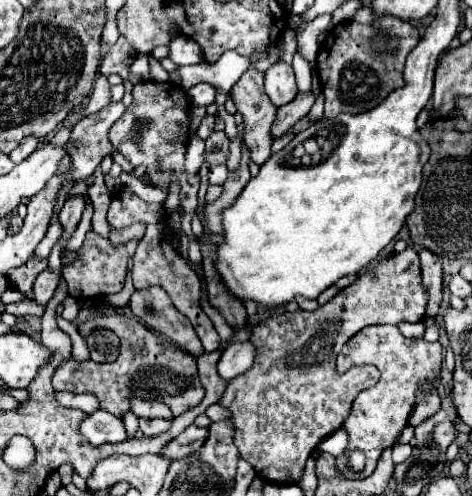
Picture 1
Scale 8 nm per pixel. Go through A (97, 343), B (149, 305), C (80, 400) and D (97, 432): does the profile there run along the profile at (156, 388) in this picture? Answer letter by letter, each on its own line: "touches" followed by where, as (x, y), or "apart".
A: touches (119, 350)
B: touches (162, 335)
C: touches (83, 392)
D: touches (111, 412)

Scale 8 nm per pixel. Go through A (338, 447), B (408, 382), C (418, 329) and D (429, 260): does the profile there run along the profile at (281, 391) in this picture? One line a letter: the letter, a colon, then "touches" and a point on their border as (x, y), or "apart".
A: touches (327, 436)
B: touches (360, 365)
C: touches (409, 322)
D: touches (422, 282)

